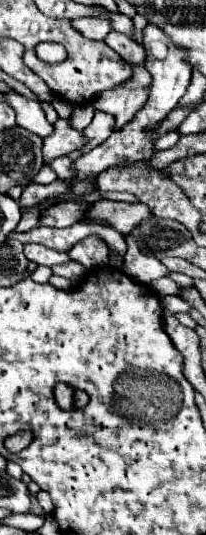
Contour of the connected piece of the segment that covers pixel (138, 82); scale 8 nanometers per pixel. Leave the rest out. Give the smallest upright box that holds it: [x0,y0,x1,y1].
[121,68,151,90]

